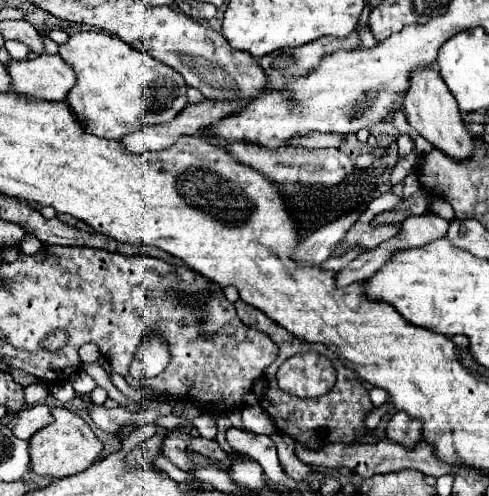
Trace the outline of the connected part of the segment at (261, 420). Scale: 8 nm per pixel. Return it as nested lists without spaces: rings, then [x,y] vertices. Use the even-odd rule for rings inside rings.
[[[247,405],[243,409],[243,427],[245,431],[251,433],[265,433],[265,435],[275,433],[273,421],[269,419],[269,413],[261,405]]]

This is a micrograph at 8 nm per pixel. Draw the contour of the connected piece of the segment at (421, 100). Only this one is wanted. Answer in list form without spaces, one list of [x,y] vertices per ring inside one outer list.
[[[419,67],[417,71],[413,71],[413,75],[409,77],[409,89],[405,91],[403,97],[403,107],[411,127],[419,135],[423,135],[433,147],[441,149],[453,159],[465,159],[467,155],[473,153],[471,133],[465,129],[457,103],[435,67]]]

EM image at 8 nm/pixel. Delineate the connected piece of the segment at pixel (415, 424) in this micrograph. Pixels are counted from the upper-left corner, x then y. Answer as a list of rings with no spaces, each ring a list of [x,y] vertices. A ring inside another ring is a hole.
[[[403,411],[395,413],[387,423],[387,439],[403,447],[413,447],[421,439],[421,421],[413,421]]]

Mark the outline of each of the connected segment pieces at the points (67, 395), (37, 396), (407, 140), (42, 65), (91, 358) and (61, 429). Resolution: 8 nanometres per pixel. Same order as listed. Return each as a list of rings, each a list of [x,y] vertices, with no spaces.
[[[69,381],[52,383],[49,387],[50,394],[59,402],[66,403],[76,397],[75,390]]]
[[[35,383],[35,385],[25,387],[25,403],[27,405],[37,405],[45,399],[47,399],[47,389],[43,383]]]
[[[399,135],[397,139],[397,161],[403,161],[403,157],[407,157],[407,153],[413,151],[413,139],[409,135]]]
[[[39,55],[29,61],[9,61],[9,75],[13,89],[19,95],[31,95],[45,101],[65,101],[75,77],[73,67],[59,55]]]
[[[93,343],[83,345],[83,347],[79,349],[79,357],[81,357],[83,363],[95,363],[97,357],[99,357],[99,349],[97,349],[97,345],[93,345]]]
[[[53,407],[53,417],[55,423],[37,431],[29,441],[33,471],[47,477],[67,477],[87,471],[103,453],[103,443],[97,439],[87,421],[75,411],[69,411],[67,407]]]

